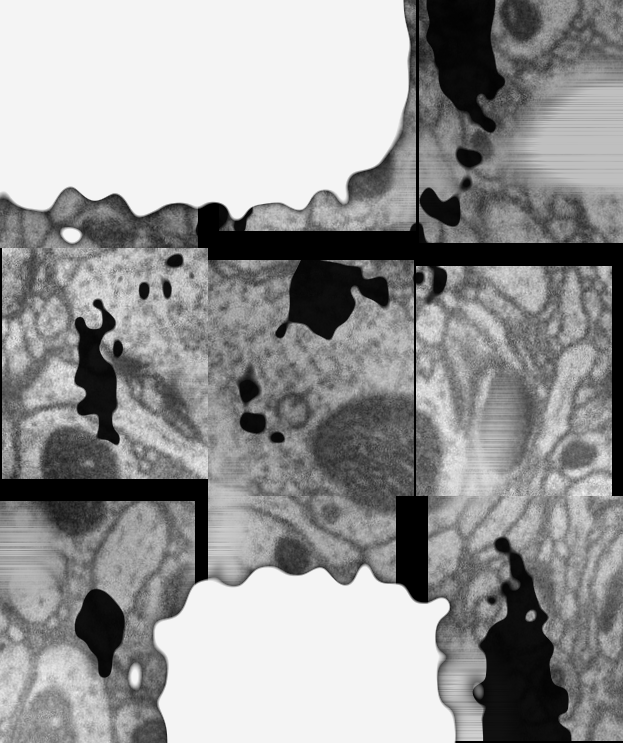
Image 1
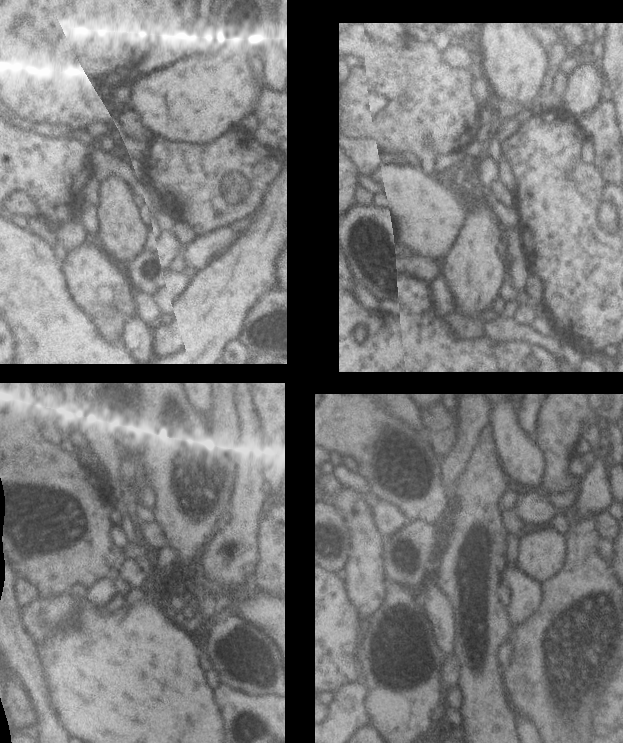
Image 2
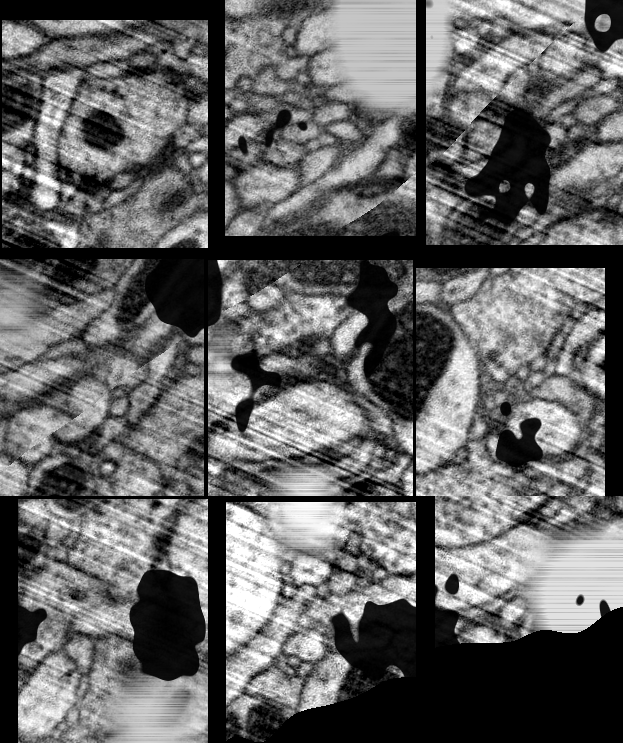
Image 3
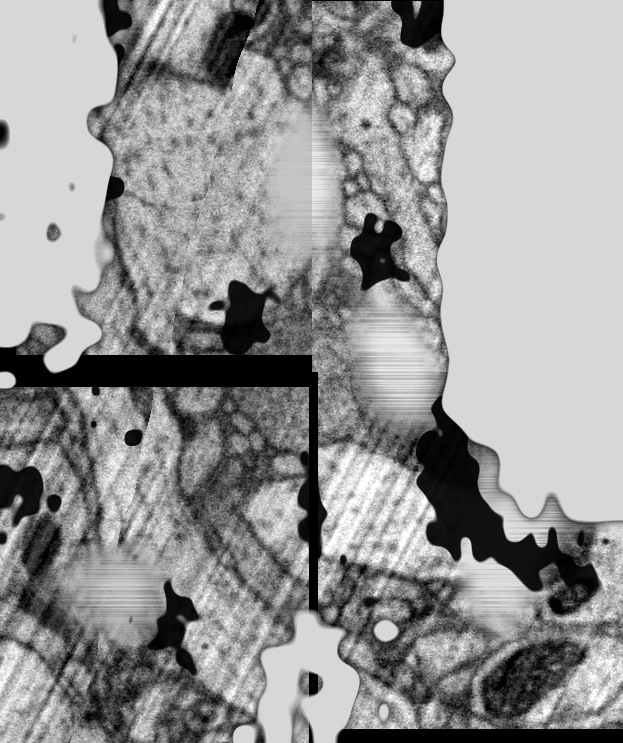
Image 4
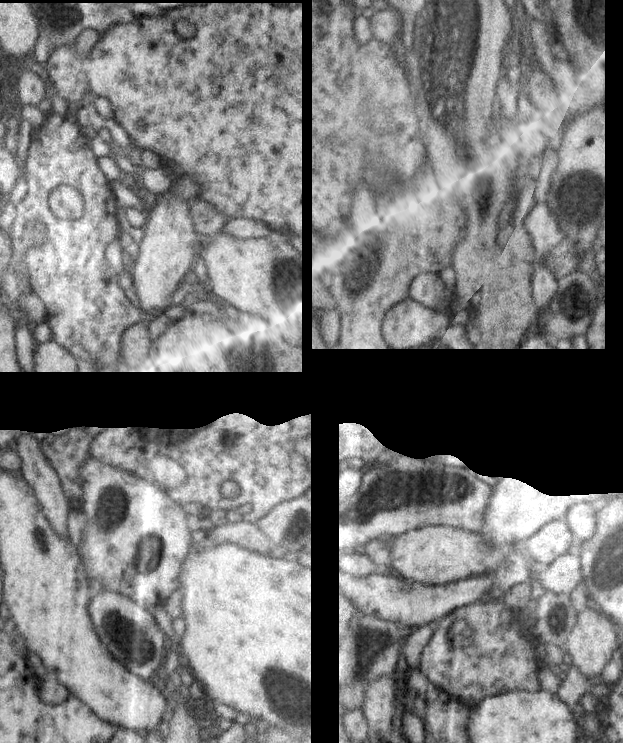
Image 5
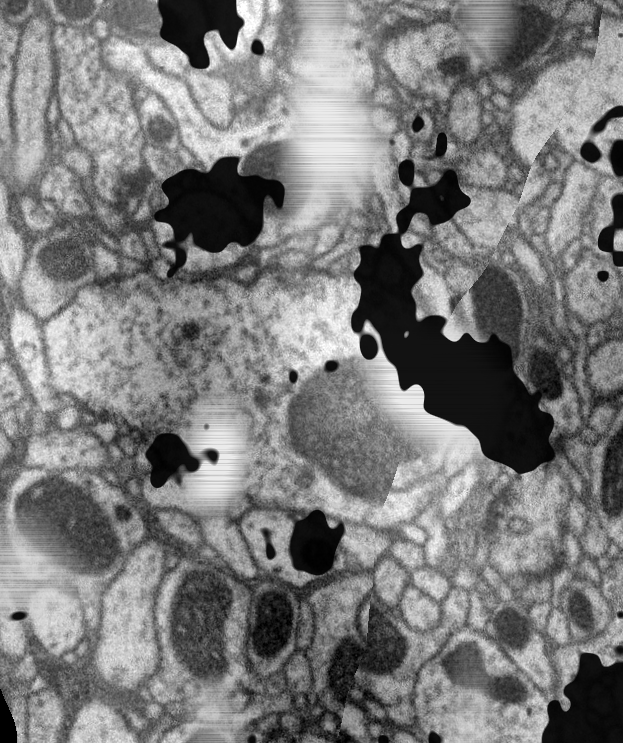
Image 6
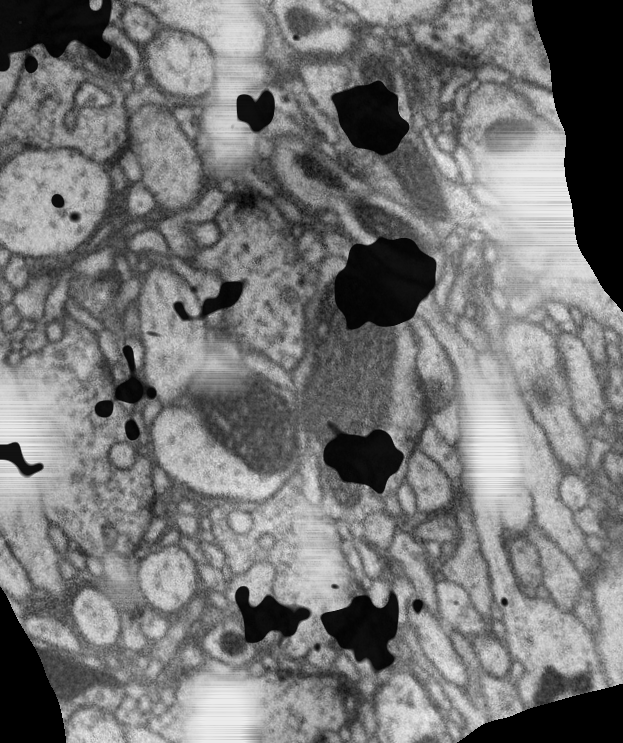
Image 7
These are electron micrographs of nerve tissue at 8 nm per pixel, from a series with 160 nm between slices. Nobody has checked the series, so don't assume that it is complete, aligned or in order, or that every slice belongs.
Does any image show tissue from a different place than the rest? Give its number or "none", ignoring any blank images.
4

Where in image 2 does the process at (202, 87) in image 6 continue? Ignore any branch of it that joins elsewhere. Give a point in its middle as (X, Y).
(122, 232)

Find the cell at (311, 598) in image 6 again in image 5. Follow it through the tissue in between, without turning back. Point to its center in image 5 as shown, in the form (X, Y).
(376, 261)

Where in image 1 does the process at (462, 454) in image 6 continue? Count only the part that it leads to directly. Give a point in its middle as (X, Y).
(489, 496)

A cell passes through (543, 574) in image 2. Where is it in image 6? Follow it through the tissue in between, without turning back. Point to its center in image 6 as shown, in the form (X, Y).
(389, 578)

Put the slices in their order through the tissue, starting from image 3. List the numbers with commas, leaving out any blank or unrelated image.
3, 7, 2, 5, 1, 6

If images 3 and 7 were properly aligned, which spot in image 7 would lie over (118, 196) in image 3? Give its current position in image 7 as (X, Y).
(433, 157)

